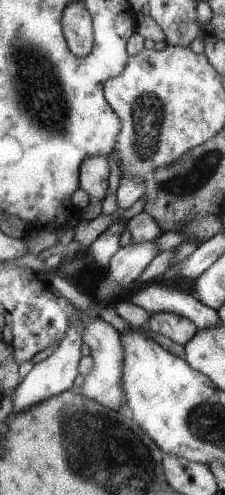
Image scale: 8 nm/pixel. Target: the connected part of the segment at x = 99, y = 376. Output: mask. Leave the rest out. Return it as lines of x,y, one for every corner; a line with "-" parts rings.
93,317
82,328
82,341
91,349
90,355
94,365
92,371
84,378
81,387
75,390
80,395
97,401
105,409
120,409
126,402
126,396
121,384
125,351
120,339
120,332
102,317

